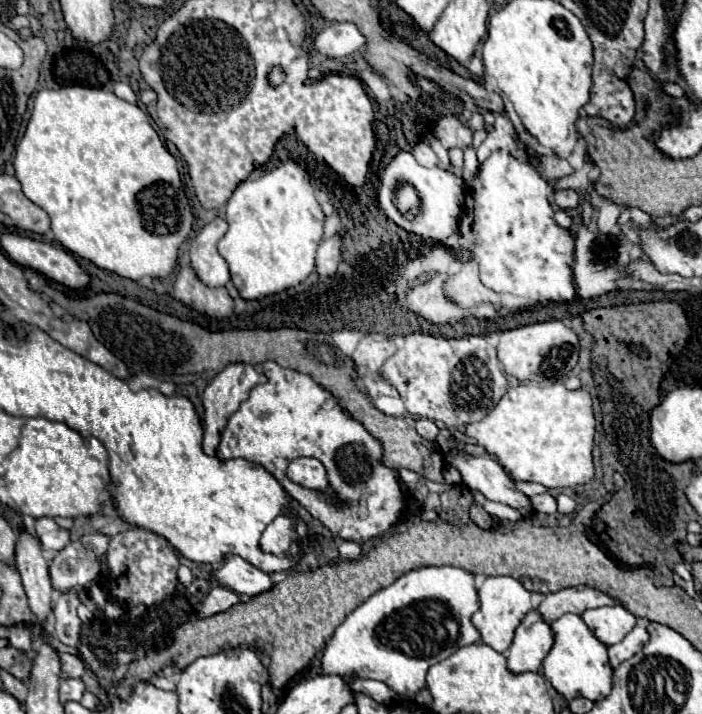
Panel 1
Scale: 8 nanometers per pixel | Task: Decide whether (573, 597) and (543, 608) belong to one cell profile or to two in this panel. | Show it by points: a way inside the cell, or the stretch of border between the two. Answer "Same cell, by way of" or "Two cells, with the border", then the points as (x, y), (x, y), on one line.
Same cell, by way of (558, 597)

